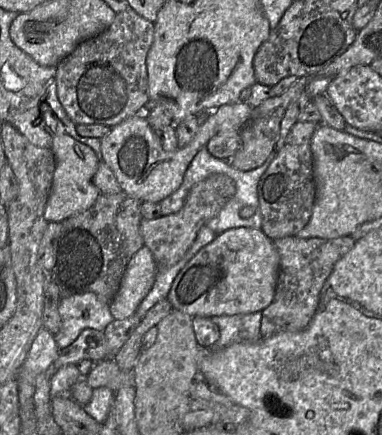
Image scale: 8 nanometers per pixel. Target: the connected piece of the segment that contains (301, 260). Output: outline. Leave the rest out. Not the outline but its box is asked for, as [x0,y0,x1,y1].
[261,235,356,338]

